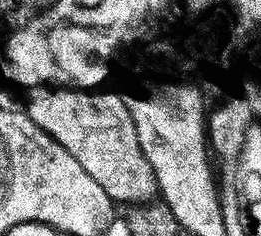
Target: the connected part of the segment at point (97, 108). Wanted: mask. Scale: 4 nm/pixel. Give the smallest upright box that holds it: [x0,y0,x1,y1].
[25,86,157,206]

